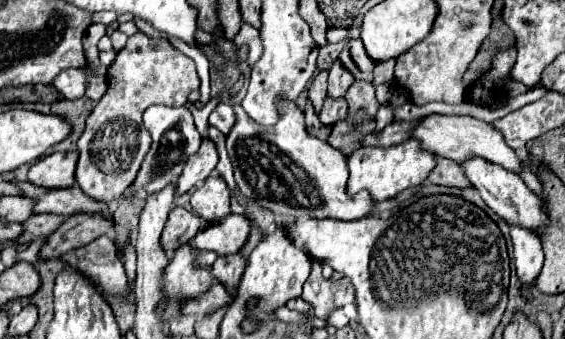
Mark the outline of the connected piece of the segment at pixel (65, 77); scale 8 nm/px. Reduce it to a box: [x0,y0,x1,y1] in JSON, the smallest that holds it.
[53,68,91,100]

